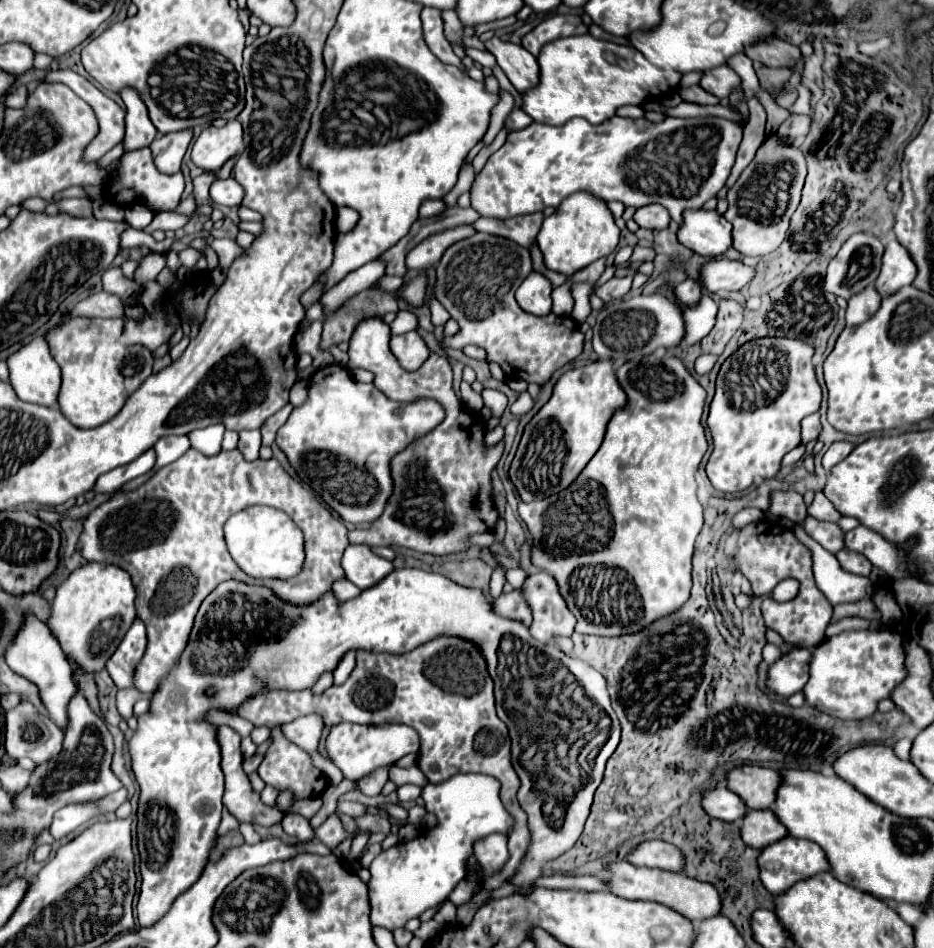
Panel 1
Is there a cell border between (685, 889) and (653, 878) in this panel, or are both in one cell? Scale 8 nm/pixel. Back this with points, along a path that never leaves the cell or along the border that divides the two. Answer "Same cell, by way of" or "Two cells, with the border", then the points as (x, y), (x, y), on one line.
Same cell, by way of (666, 892)

